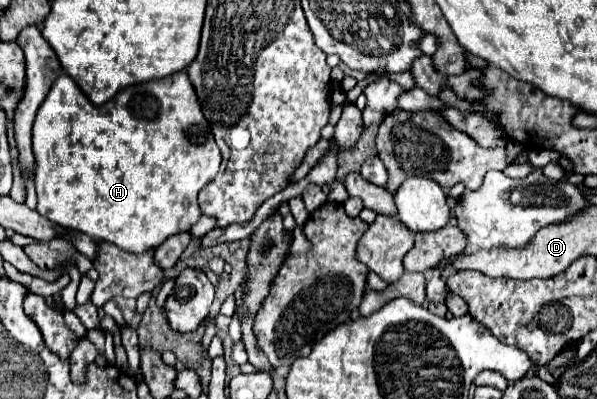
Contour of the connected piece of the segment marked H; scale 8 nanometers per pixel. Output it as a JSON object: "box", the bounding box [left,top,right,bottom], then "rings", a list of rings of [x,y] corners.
{"box":[33,71,221,253],"rings":[[[185,71],[169,75],[169,77],[161,79],[161,81],[149,81],[149,83],[143,83],[143,85],[127,87],[127,89],[119,91],[115,99],[103,103],[101,107],[93,105],[85,97],[85,93],[81,93],[77,83],[69,75],[63,73],[53,83],[53,87],[49,89],[45,101],[41,103],[41,107],[37,111],[35,125],[33,125],[33,155],[35,155],[37,213],[41,213],[43,217],[47,217],[51,223],[55,223],[59,227],[69,227],[69,229],[81,231],[81,233],[93,237],[95,241],[109,241],[109,243],[113,243],[119,249],[129,251],[129,253],[145,253],[149,249],[157,249],[169,237],[189,231],[197,223],[197,219],[201,217],[201,211],[199,211],[199,205],[197,205],[197,195],[207,183],[211,183],[215,179],[215,175],[219,171],[219,165],[221,165],[219,147],[217,147],[217,143],[213,139],[209,123],[205,121],[205,117],[201,113],[201,105],[197,101],[197,95],[195,95],[193,85],[191,85]]]}

